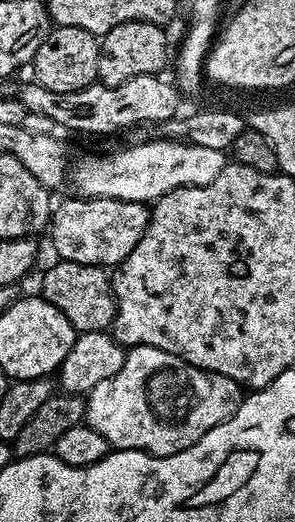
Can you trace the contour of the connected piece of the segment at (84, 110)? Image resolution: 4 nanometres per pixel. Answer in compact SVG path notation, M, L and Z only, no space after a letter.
M140 75L123 81L123 85L103 85L92 83L75 93L51 93L43 89L36 81L29 81L19 98L29 113L39 113L59 121L66 132L78 131L81 135L113 135L116 131L125 131L128 127L137 127L140 123L160 125L174 118L183 103L183 96L174 84L160 82L157 75Z

